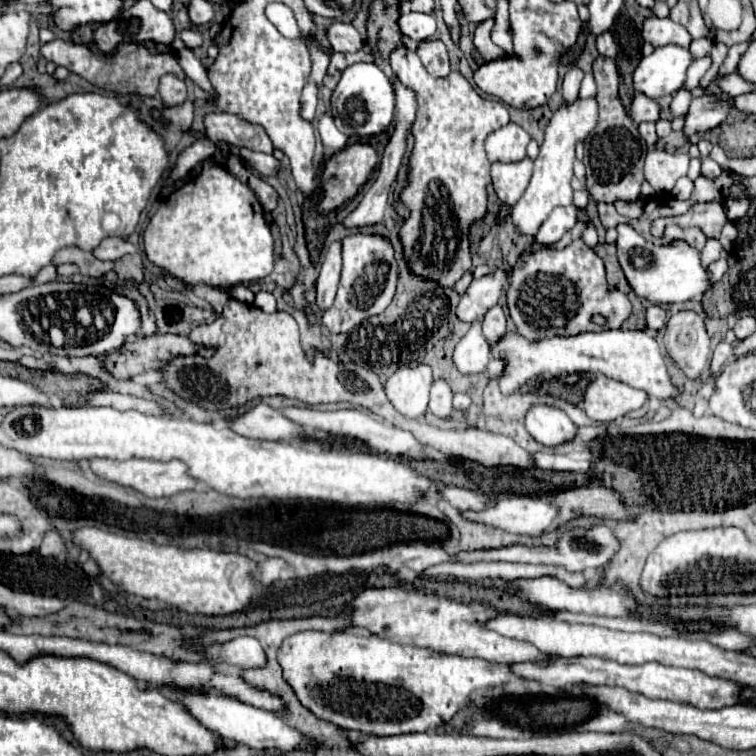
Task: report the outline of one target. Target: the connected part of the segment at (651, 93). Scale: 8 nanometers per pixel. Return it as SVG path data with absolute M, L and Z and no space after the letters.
M656 47L652 55L642 57L638 63L634 71L634 89L654 99L672 95L684 85L686 71L692 63L694 57L686 47Z

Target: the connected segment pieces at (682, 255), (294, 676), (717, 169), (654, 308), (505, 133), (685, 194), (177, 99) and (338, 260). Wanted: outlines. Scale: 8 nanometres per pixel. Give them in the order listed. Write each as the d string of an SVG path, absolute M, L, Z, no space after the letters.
M618 225L618 261L620 267L638 297L650 303L684 303L688 299L700 299L710 287L712 277L708 267L702 265L702 251L688 245L682 239L674 239L670 245L656 245L646 241L630 225Z
M344 629L336 633L302 631L286 637L280 647L278 663L284 681L292 687L298 701L312 711L318 719L330 721L352 733L368 735L400 735L420 733L444 727L458 709L476 697L502 697L502 695L542 695L540 683L518 679L510 673L508 665L490 663L484 659L464 659L458 655L436 655L426 649L394 645L368 631Z
M706 157L706 159L702 161L702 175L708 177L708 179L718 179L718 177L722 175L722 167L720 167L714 159Z
M650 305L646 309L646 323L648 323L650 329L660 331L666 325L666 319L668 319L668 315L666 315L666 311L660 305Z
M516 123L500 127L486 139L486 153L490 163L516 163L526 157L530 135Z
M680 177L674 191L672 191L672 195L676 199L690 199L692 191L694 191L694 181L690 177Z
M168 73L160 79L160 87L158 87L162 99L166 105L182 105L188 97L188 89L186 89L186 83L184 79Z
M334 241L326 253L320 275L316 279L316 291L318 291L316 301L322 309L328 309L334 301L340 283L340 271L342 271L342 243Z

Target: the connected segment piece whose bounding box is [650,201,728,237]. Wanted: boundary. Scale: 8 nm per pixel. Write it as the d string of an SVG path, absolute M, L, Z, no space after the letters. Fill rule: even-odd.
M706 201L706 203L694 203L688 213L680 217L662 217L652 223L650 233L654 237L660 237L664 231L664 225L676 223L680 227L700 227L706 237L720 237L720 231L726 223L724 205L720 201Z

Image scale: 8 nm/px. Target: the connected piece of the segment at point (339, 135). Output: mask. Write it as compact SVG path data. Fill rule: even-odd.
M324 115L320 121L318 121L318 133L322 137L322 143L326 149L332 149L332 151L340 151L348 145L348 135L344 135L336 125L334 125L334 119L330 115Z

